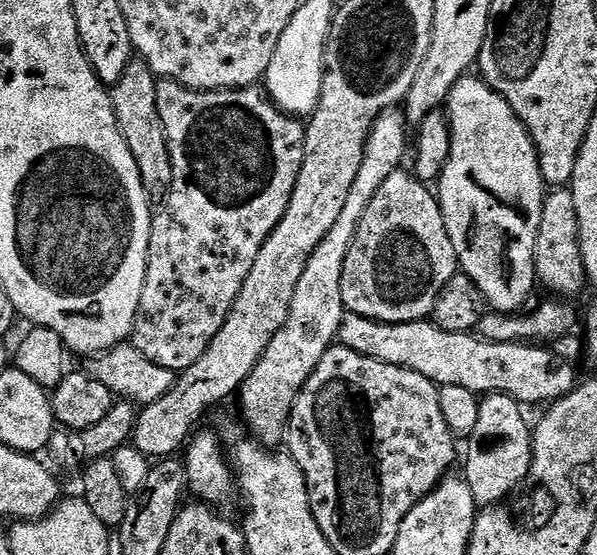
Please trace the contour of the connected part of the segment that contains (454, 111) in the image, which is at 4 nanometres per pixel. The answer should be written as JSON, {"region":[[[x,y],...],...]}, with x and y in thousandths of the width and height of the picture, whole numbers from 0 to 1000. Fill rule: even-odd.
{"region":[[[781,137],[769,142],[755,159],[749,178],[750,191],[749,211],[755,245],[755,274],[739,319],[729,330],[732,362],[739,368],[742,396],[749,404],[749,425],[755,425],[755,440],[762,440],[767,481],[782,497],[789,497],[789,505],[796,505],[796,512],[802,512],[802,526],[809,526],[814,546],[834,566],[864,566],[881,557],[879,542],[891,533],[893,515],[901,514],[899,485],[896,483],[896,432],[903,425],[903,396],[910,389],[910,368],[913,366],[916,337],[911,324],[906,323],[899,270],[893,263],[889,245],[879,236],[879,227],[869,216],[869,209],[863,209],[856,187],[849,187],[849,180],[831,169],[804,139]]]}

